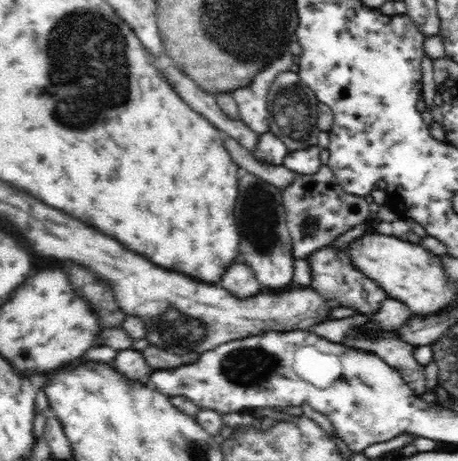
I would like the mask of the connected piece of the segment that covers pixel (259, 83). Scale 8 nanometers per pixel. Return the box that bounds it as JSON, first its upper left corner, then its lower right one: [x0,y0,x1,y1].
[232,54,292,135]

